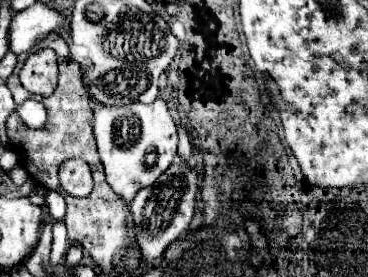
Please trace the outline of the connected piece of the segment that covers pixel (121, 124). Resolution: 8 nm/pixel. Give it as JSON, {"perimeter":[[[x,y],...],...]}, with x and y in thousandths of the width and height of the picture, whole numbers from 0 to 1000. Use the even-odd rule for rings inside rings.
{"perimeter":[[[438,354],[416,375],[361,368],[345,383],[280,383],[253,368],[253,404],[253,484],[291,657],[334,722],[356,729],[361,708],[383,679],[416,664],[481,563],[481,455]]]}

